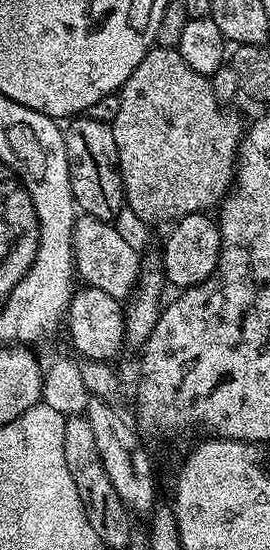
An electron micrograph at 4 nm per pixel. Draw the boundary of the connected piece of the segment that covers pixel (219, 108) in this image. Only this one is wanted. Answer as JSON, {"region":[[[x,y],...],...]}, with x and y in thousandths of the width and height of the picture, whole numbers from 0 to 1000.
{"region":[[[578,84],[556,87],[537,98],[537,105],[522,105],[522,113],[507,113],[507,127],[493,127],[493,135],[478,135],[478,142],[456,151],[456,158],[441,162],[433,173],[441,176],[433,215],[407,229],[419,236],[419,258],[433,258],[441,315],[456,325],[456,355],[467,376],[485,378],[493,387],[530,398],[548,411],[604,405],[615,409],[622,404],[667,400],[670,395],[719,385],[778,387],[785,382],[807,380],[867,336],[870,309],[885,289],[885,258],[900,253],[907,233],[904,227],[885,227],[881,215],[852,211],[841,205],[844,198],[811,189],[804,178],[793,176],[778,144],[730,135],[730,127],[700,127],[700,120],[685,120],[685,105],[670,105],[670,98],[652,89]]]}

